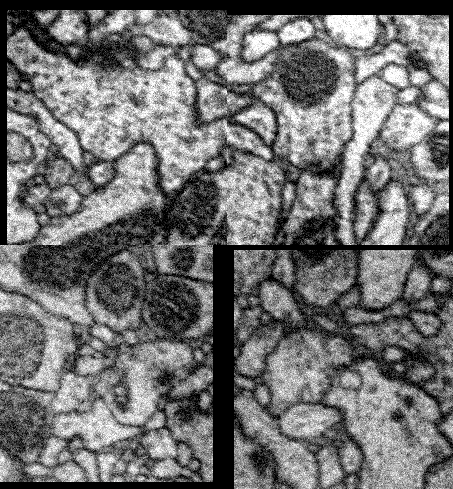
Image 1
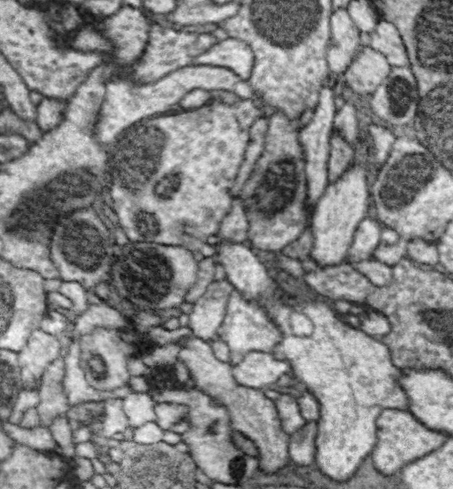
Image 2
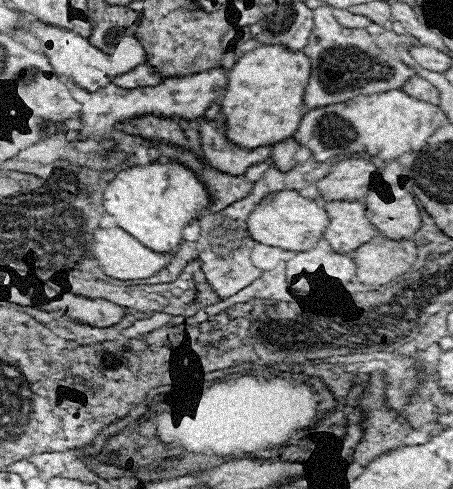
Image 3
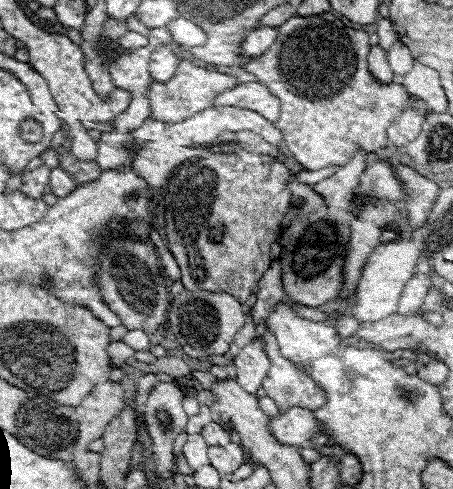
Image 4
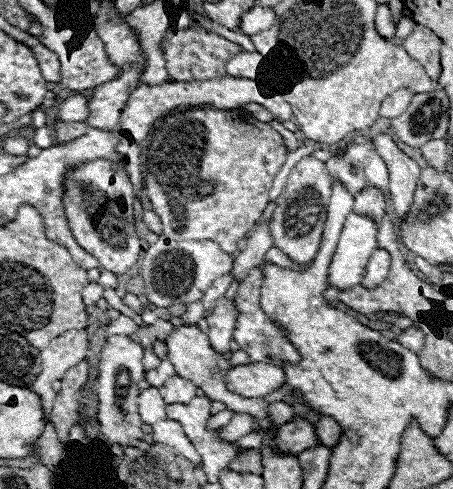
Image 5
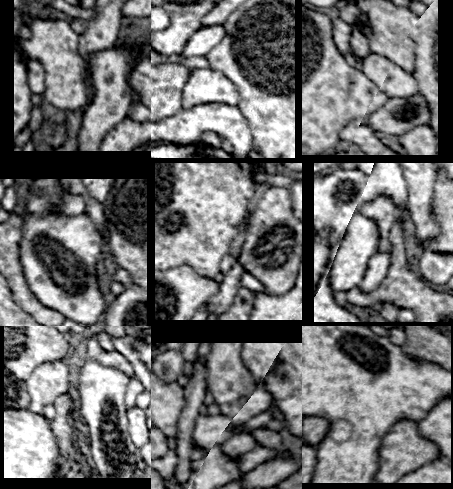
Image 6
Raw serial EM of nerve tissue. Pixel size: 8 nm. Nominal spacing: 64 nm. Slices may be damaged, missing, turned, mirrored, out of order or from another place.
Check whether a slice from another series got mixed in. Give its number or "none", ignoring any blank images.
3

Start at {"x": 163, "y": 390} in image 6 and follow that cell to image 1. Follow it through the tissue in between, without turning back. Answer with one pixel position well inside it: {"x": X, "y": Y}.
{"x": 296, "y": 466}

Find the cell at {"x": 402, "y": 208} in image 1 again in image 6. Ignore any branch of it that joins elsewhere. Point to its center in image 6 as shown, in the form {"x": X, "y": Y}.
{"x": 347, "y": 270}

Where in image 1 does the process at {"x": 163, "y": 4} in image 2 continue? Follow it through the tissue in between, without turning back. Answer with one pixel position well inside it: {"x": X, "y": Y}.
{"x": 203, "y": 56}

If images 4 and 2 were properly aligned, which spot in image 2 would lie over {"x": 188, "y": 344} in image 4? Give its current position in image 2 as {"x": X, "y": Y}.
{"x": 131, "y": 298}

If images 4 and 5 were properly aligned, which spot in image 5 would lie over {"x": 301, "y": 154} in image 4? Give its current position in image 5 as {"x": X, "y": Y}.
{"x": 310, "y": 126}

